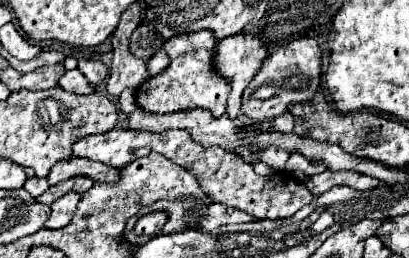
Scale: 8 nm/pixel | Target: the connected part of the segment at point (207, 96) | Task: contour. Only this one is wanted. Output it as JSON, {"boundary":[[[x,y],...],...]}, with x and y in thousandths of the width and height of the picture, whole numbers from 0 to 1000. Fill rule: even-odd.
{"boundary":[[[518,120],[489,128],[450,128],[411,151],[401,167],[406,205],[416,213],[416,252],[401,283],[367,298],[333,345],[333,407],[367,438],[425,438],[455,422],[509,422],[523,453],[538,453],[553,422],[553,384],[562,360],[562,329],[518,275],[518,190],[528,174],[528,143]]]}

